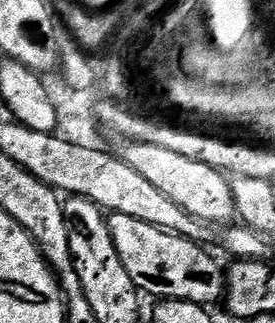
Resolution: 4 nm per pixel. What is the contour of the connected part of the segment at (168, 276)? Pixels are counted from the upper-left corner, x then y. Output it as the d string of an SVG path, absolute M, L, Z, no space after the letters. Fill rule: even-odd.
M109 213L109 230L111 239L115 239L115 251L119 251L119 259L123 259L123 267L127 267L127 275L135 283L142 294L150 293L153 299L168 299L170 301L190 301L196 305L213 307L225 296L226 270L208 253L208 248L198 242L181 237L177 233L168 233L165 229L155 227L151 223L143 223L143 219L131 219L131 215Z

